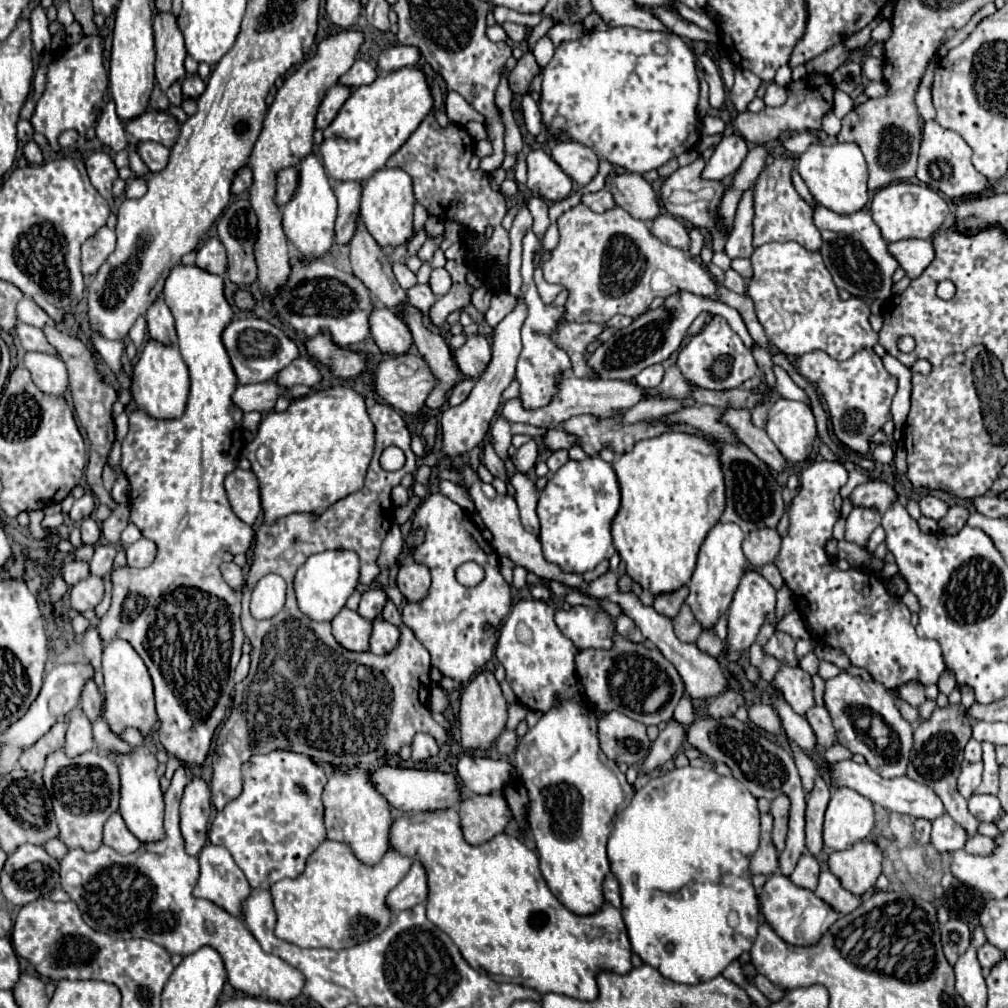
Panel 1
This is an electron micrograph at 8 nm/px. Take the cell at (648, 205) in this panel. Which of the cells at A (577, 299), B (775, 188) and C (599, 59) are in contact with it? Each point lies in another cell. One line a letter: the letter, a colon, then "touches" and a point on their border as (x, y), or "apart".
A: touches (631, 215)
B: apart
C: touches (632, 172)

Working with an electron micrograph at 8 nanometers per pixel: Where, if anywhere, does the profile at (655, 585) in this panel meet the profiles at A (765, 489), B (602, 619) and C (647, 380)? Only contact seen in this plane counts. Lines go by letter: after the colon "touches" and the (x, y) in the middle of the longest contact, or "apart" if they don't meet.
A: touches (723, 478)
B: apart
C: apart

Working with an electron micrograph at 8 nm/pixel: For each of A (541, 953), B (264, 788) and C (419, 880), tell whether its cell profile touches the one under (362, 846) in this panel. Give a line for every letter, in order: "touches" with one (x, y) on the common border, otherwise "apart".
A: touches (388, 833)
B: touches (323, 806)
C: apart

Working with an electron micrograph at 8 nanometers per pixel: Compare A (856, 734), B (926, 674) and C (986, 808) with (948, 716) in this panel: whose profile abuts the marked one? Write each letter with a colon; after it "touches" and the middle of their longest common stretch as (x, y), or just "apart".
A: touches (910, 750)
B: apart
C: touches (970, 812)

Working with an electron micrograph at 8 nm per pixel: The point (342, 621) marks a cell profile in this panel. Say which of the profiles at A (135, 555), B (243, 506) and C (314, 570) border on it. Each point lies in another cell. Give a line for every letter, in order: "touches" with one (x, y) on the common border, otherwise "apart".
A: apart
B: apart
C: touches (336, 614)

